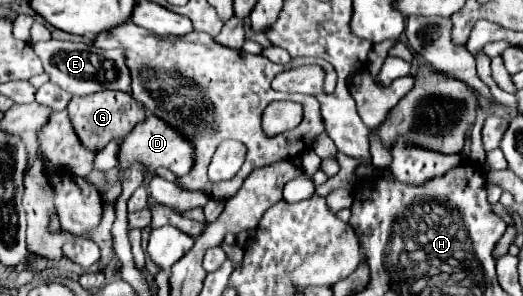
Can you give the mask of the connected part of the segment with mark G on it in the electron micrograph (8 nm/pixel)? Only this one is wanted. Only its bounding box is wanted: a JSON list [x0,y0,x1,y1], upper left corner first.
[68,91,144,151]

